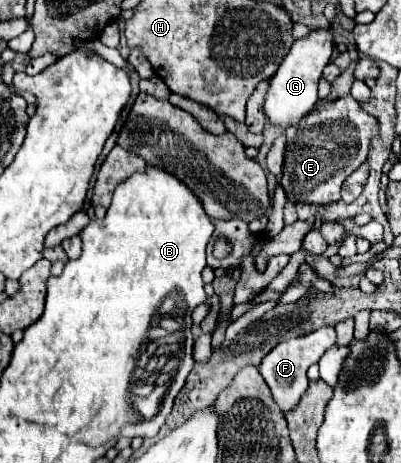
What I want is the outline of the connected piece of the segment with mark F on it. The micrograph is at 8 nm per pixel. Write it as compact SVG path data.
M320 328L320 330L316 330L312 334L306 334L302 338L284 340L284 342L276 344L272 348L272 352L268 352L268 356L264 356L258 370L260 370L262 378L266 380L266 384L270 386L272 396L274 396L274 400L280 406L282 412L290 412L290 410L294 410L298 406L300 398L304 396L304 392L308 388L308 378L306 378L308 366L316 364L322 358L322 354L330 346L334 346L334 342L336 342L334 328Z

